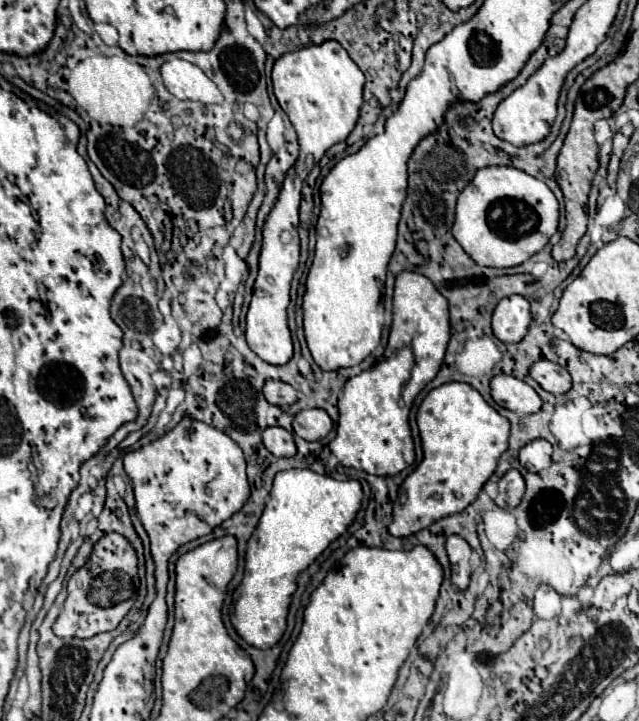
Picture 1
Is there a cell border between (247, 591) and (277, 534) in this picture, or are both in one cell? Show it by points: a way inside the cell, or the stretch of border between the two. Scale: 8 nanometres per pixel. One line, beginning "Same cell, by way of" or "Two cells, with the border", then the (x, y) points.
Same cell, by way of (277, 571)

